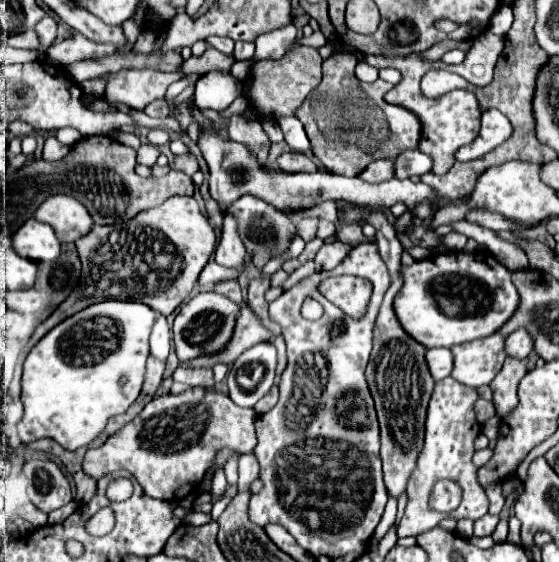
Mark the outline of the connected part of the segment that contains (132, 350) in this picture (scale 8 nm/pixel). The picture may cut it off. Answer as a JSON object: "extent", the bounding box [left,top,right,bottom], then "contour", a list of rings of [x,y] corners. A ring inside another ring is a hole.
{"extent":[16,300,164,504],"contour":[[[104,300],[100,304],[92,304],[86,310],[80,310],[80,314],[74,314],[72,318],[60,322],[60,326],[52,328],[32,348],[32,352],[24,362],[22,396],[20,396],[24,404],[24,416],[16,426],[18,436],[24,444],[38,440],[32,444],[34,450],[50,452],[64,462],[66,470],[74,478],[76,502],[80,504],[88,502],[96,494],[96,480],[82,472],[82,458],[86,450],[104,444],[104,440],[112,434],[114,426],[110,424],[104,430],[108,418],[124,414],[128,410],[128,406],[140,394],[142,380],[146,396],[150,394],[152,398],[162,382],[164,362],[154,358],[152,354],[148,356],[148,338],[156,316],[158,314],[150,306],[140,302]],[[120,376],[128,376],[126,386],[118,384]],[[40,438],[52,438],[54,442]],[[94,438],[96,442],[92,442]],[[56,442],[62,448],[56,446]]]}

